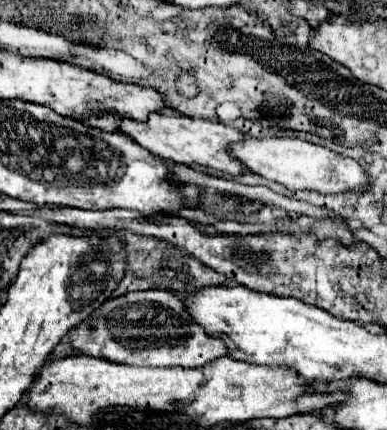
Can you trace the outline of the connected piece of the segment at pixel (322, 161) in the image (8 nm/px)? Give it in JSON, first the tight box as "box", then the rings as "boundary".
{"box":[230,136,368,194],"boundary":[[[244,136],[242,142],[232,144],[230,156],[240,160],[248,170],[266,180],[284,184],[290,190],[316,190],[320,194],[338,194],[346,190],[368,190],[368,176],[364,168],[346,156],[340,156],[324,146],[300,138],[252,138]]]}

